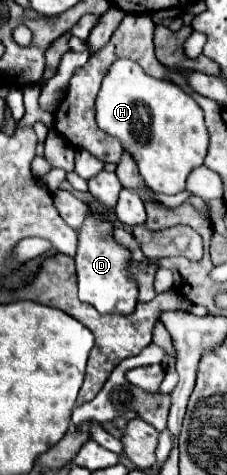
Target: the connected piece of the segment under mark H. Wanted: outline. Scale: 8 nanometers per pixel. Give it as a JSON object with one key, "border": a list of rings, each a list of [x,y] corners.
{"border":[[[128,58],[116,60],[102,80],[102,88],[96,98],[96,124],[100,126],[100,130],[120,140],[122,148],[136,160],[146,186],[156,194],[182,192],[188,174],[196,166],[202,166],[208,150],[208,130],[204,126],[200,106],[176,84],[148,76],[136,62]]]}

